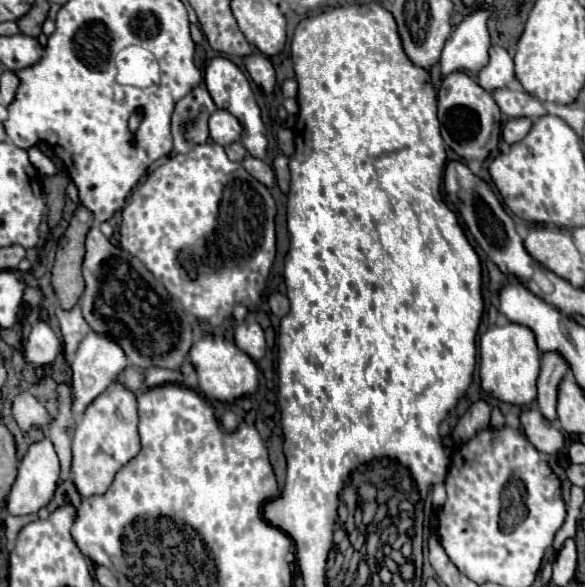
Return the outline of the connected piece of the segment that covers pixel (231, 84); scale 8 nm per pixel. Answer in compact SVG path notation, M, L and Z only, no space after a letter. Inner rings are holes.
M214 57L210 61L210 65L206 67L204 81L206 81L206 87L208 87L208 91L210 91L216 107L230 111L240 121L240 125L244 127L244 135L242 135L244 141L242 141L242 145L248 149L250 155L262 159L266 155L268 139L264 135L264 123L262 123L262 117L260 117L260 107L258 107L258 103L254 99L254 93L252 93L252 87L248 83L246 75L230 59L226 59L226 57Z

